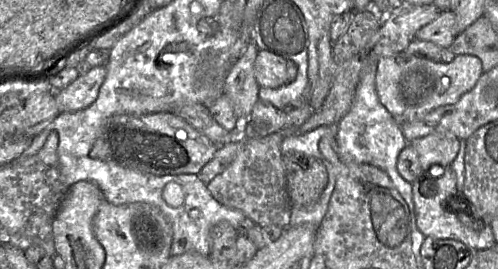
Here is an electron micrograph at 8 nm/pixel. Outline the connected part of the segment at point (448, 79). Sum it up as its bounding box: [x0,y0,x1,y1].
[376,51,482,126]

